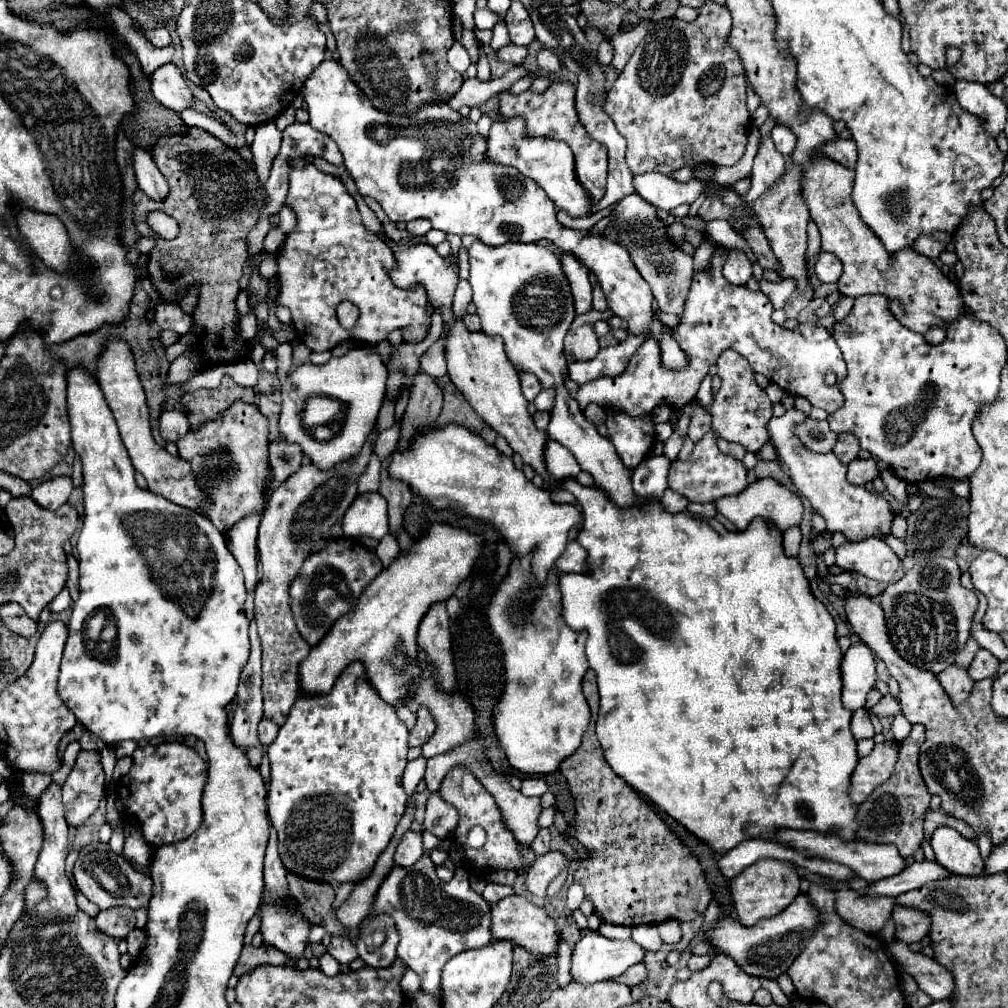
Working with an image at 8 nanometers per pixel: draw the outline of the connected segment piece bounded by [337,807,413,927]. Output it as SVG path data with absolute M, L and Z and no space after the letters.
M409 807L409 811L401 817L389 845L385 847L385 851L379 855L371 875L367 879L363 879L349 895L349 899L341 905L341 909L337 911L337 917L343 925L347 927L357 927L363 923L365 915L367 915L367 909L371 909L371 897L375 895L375 889L379 885L379 881L383 879L383 873L387 873L387 869L391 869L393 865L393 853L403 837L403 833L411 827L411 821L413 821L413 807Z

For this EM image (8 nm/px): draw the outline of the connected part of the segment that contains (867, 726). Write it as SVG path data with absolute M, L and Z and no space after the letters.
M859 709L853 713L853 719L851 719L851 733L855 737L855 741L859 739L865 739L865 737L873 737L873 725L869 721L869 713L865 709Z

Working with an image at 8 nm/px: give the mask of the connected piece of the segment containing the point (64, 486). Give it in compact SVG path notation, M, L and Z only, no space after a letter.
M59 475L59 477L51 477L51 479L43 481L41 485L37 485L31 493L31 499L35 503L43 505L45 509L57 509L59 505L67 503L71 491L73 491L71 477Z

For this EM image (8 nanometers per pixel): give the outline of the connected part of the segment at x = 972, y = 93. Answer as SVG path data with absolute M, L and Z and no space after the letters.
M957 81L953 91L957 95L957 101L963 105L963 109L975 115L981 121L981 127L991 137L997 137L1003 131L1005 117L1007 117L1007 105L999 97L995 97L987 89L987 85Z

